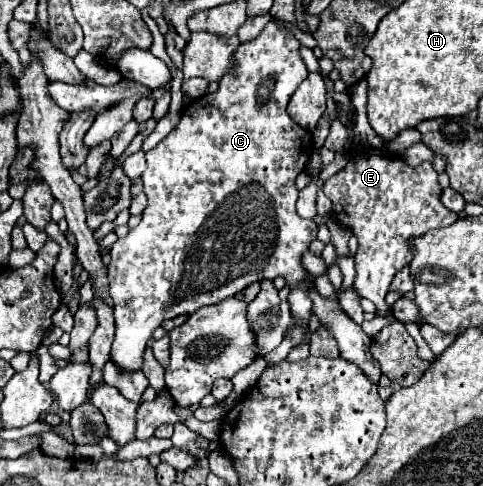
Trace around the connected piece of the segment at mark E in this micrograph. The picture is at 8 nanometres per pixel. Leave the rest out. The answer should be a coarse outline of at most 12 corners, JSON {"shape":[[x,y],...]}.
{"shape":[[358,154],[326,180],[360,242],[354,290],[388,316],[408,240],[450,226],[432,164]]}

